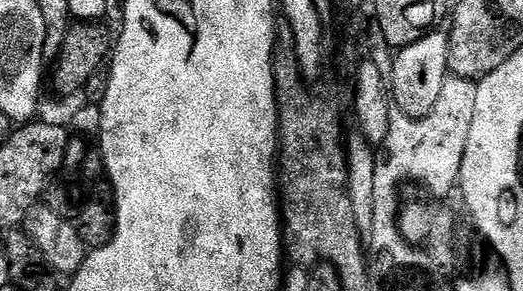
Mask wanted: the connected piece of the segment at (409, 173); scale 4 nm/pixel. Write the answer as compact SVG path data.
M450 75L439 93L431 114L422 119L413 119L397 107L390 107L390 123L387 137L376 149L375 162L375 260L373 272L378 274L391 266L405 262L411 254L393 228L395 196L401 191L405 180L423 180L429 192L441 199L450 197L460 181L463 154L466 153L467 137L475 116L478 83Z

